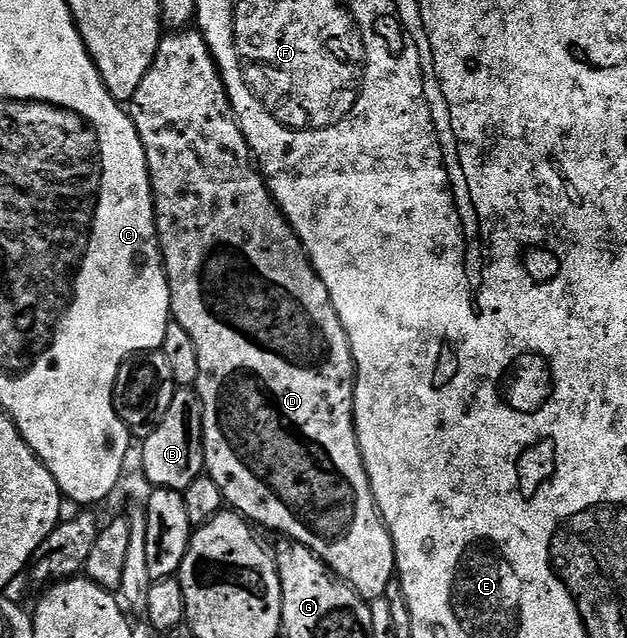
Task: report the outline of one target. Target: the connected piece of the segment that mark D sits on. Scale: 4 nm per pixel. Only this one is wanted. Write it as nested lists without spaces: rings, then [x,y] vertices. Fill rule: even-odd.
[[[176,30],[161,39],[160,49],[156,51],[154,62],[150,66],[150,70],[146,70],[146,78],[142,78],[141,84],[138,85],[138,90],[134,90],[134,98],[130,102],[130,115],[133,126],[138,130],[138,138],[144,147],[146,162],[148,163],[148,177],[152,183],[152,194],[156,205],[156,239],[160,242],[160,254],[164,262],[164,273],[168,279],[168,290],[170,302],[172,303],[170,316],[175,323],[182,326],[182,330],[186,330],[186,334],[190,334],[190,338],[194,340],[194,350],[198,350],[198,372],[194,391],[196,399],[200,401],[202,430],[204,431],[204,467],[207,475],[212,477],[212,481],[218,486],[218,490],[223,494],[225,501],[235,511],[239,512],[241,516],[251,521],[253,525],[259,526],[259,524],[265,524],[266,527],[280,532],[276,534],[279,534],[281,537],[306,546],[323,564],[328,565],[336,575],[352,585],[352,589],[360,596],[363,596],[365,600],[371,602],[381,599],[385,595],[387,584],[396,576],[396,555],[394,554],[394,542],[390,538],[388,527],[384,525],[384,519],[380,517],[380,511],[376,508],[376,499],[372,493],[372,483],[368,481],[368,475],[364,469],[364,459],[358,446],[356,423],[352,420],[352,385],[356,382],[356,364],[352,361],[350,342],[346,338],[346,330],[342,326],[342,322],[330,302],[328,291],[318,278],[316,271],[312,269],[312,264],[304,254],[304,248],[300,244],[300,239],[296,237],[296,231],[288,225],[287,218],[281,214],[280,207],[276,205],[276,200],[272,197],[272,191],[264,183],[263,175],[261,175],[257,165],[254,163],[252,151],[248,148],[248,143],[244,140],[242,130],[236,121],[236,115],[233,114],[232,107],[228,101],[228,94],[224,91],[224,83],[220,78],[220,69],[216,67],[210,50],[204,45],[204,39],[200,31]]]

